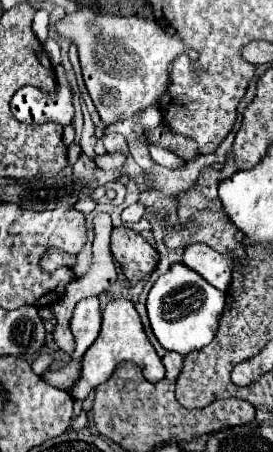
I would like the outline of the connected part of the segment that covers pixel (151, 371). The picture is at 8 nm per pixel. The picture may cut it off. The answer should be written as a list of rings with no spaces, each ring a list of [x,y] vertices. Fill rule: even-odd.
[[[115,298],[115,300],[111,300],[105,306],[101,332],[99,332],[97,340],[91,344],[91,348],[83,356],[83,372],[81,372],[81,378],[73,384],[73,392],[71,392],[73,398],[85,400],[87,394],[93,388],[97,388],[99,384],[103,384],[113,374],[113,370],[117,368],[117,364],[121,364],[121,362],[133,362],[133,364],[141,366],[143,376],[149,382],[159,382],[165,376],[165,366],[163,366],[161,358],[157,356],[153,344],[149,342],[149,338],[147,338],[147,334],[143,330],[141,318],[139,318],[139,314],[137,314],[137,310],[133,306],[133,302],[127,300],[127,298]]]

